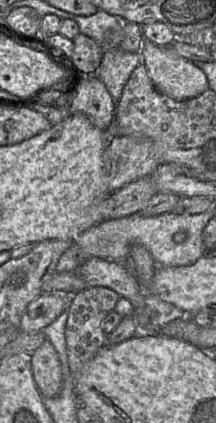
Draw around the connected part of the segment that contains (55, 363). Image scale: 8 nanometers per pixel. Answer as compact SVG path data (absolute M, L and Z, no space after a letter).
M47 337L31 355L31 372L42 397L52 398L59 394L62 388L61 363Z

